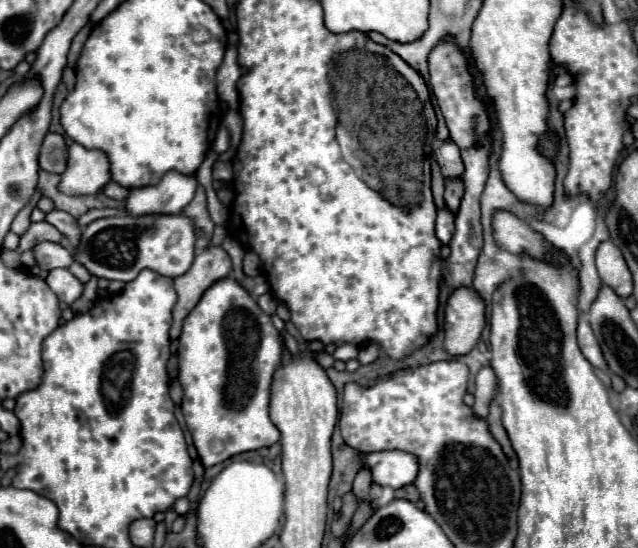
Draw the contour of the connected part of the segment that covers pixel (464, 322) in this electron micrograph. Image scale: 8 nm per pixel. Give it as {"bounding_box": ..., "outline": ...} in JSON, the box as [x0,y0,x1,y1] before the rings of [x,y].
{"bounding_box":[444,289,484,357],"outline":[[[456,289],[444,307],[444,349],[454,357],[466,355],[478,343],[484,325],[484,301],[478,293]]]}

